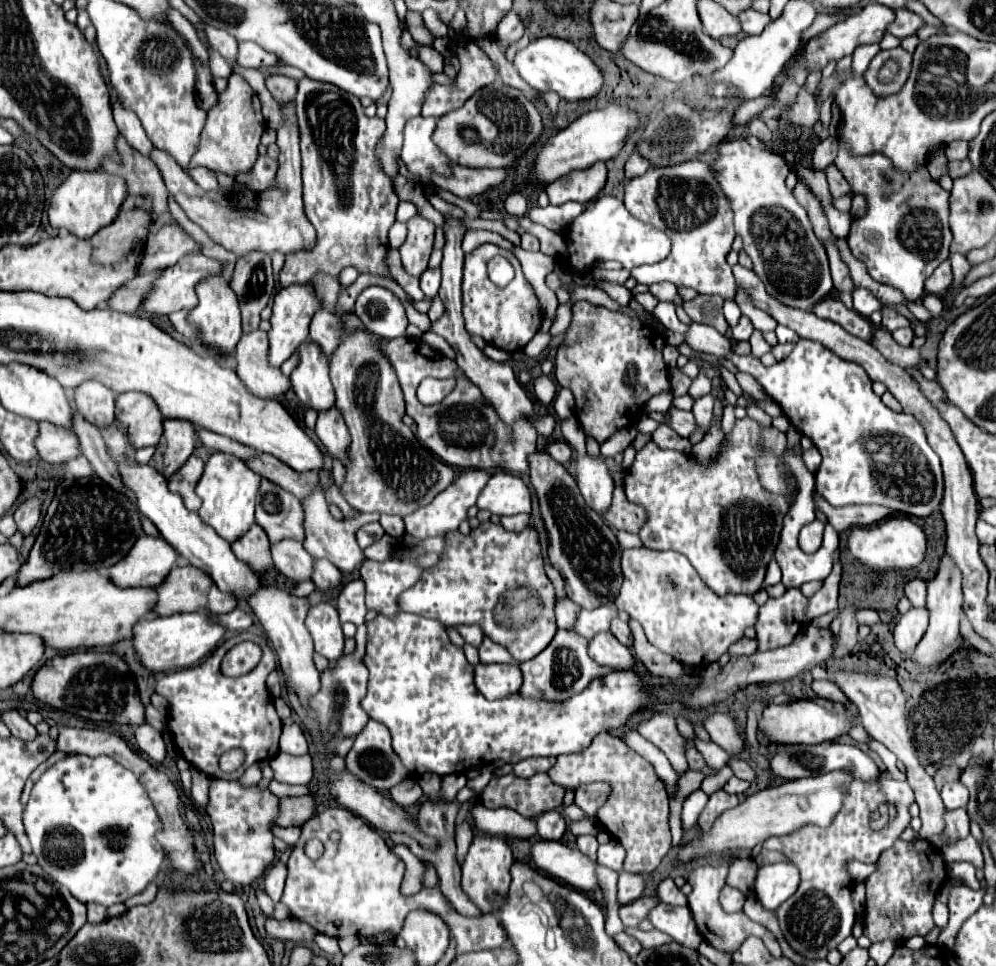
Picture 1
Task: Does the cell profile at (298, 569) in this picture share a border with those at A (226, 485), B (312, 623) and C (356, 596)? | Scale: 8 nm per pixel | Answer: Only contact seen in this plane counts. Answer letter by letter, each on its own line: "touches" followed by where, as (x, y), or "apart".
A: apart
B: apart
C: apart

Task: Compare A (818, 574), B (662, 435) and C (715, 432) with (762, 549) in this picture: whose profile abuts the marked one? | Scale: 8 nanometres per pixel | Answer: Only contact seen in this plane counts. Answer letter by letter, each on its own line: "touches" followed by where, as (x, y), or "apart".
A: touches (782, 529)
B: touches (669, 448)
C: touches (703, 459)

